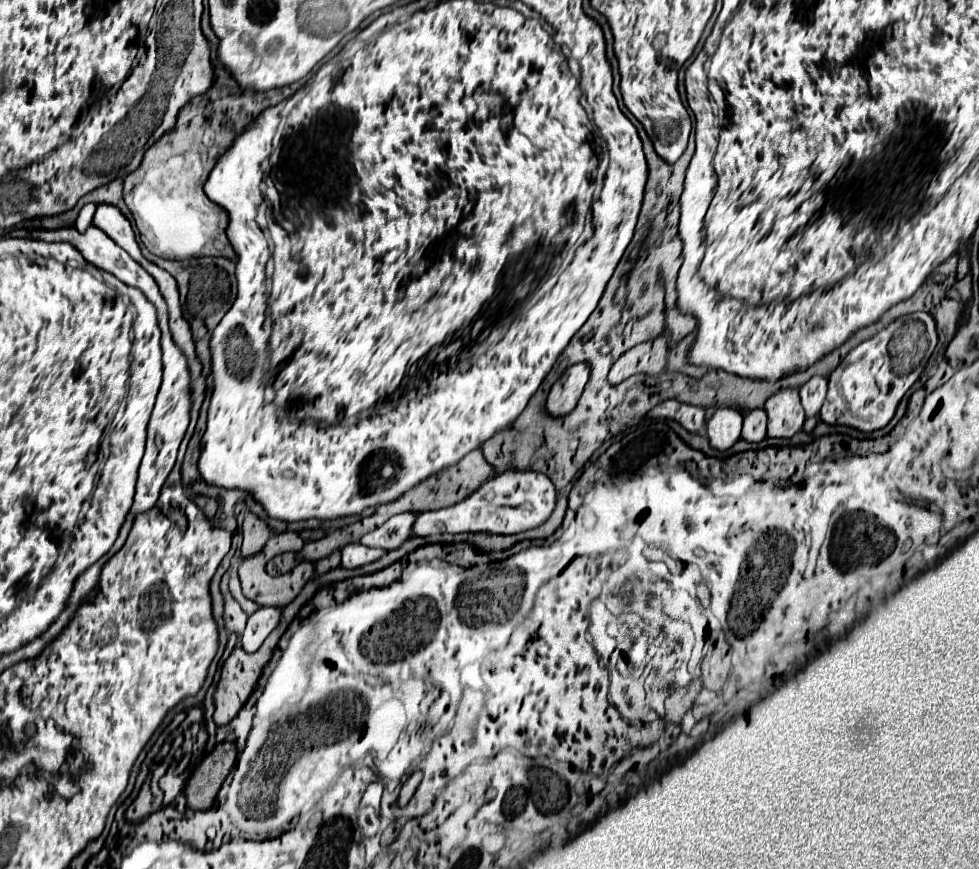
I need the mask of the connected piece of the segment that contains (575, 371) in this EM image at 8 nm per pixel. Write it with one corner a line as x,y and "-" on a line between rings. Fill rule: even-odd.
584,364
570,366
560,376
560,380
550,388
550,394
546,400
546,412
552,418
562,418
562,416
570,414
576,408
580,394
584,392
588,376
590,376
590,370

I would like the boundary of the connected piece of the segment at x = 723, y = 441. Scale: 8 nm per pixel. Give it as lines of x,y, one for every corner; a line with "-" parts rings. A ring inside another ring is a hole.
717,408
706,424
706,436
711,447
720,452
732,448
736,444
734,436
740,436
743,418
744,416
734,408

